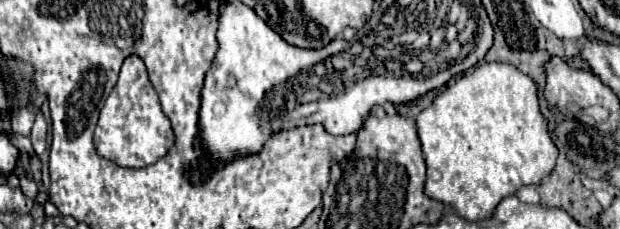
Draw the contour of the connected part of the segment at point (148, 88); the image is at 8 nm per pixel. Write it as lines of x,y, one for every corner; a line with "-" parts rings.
128,56
122,64
118,82
100,110
100,120
94,132
96,152
126,168
144,168
158,162
174,146
170,120
160,108
158,94
148,78
148,70
138,56

